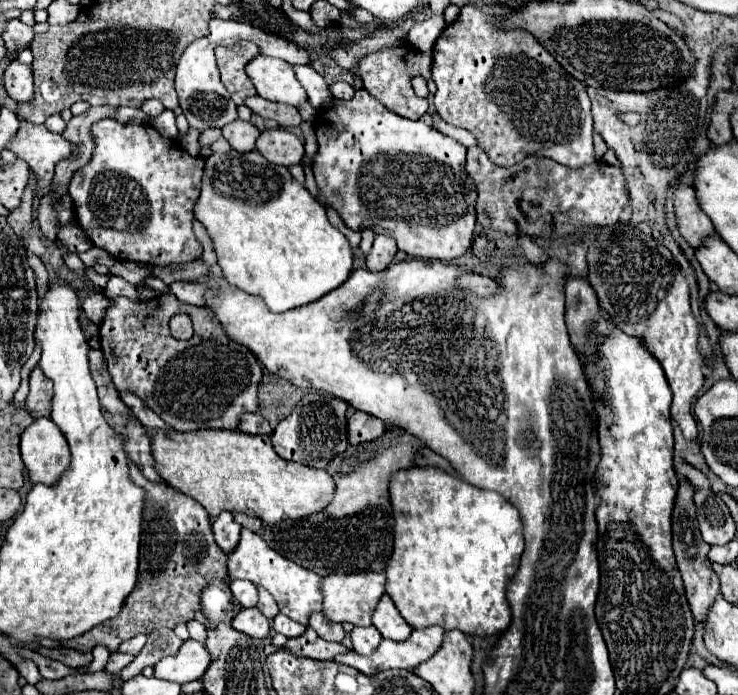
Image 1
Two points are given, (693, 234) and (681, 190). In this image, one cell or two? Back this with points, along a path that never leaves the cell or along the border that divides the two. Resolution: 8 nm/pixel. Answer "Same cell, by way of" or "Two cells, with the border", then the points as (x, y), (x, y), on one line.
Same cell, by way of (686, 213)

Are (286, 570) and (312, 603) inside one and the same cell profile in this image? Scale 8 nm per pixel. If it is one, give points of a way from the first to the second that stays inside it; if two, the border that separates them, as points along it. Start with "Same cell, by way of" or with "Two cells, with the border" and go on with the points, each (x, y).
Same cell, by way of (300, 589)

